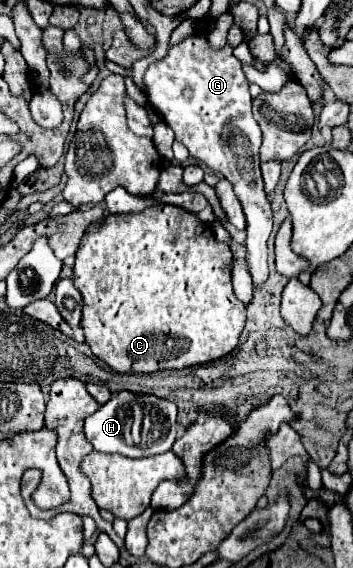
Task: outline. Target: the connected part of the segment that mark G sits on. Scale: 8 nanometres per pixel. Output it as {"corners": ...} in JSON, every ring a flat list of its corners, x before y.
{"corners":[[193,35,179,45,173,45,163,61,147,69,145,85,149,103,175,131,175,139,189,149,189,155,197,163,207,165,231,181,235,195,243,205,247,223,245,247,249,275,255,289,263,287,269,277,267,239,273,223,259,169,261,129,251,113,249,81,245,79,241,61,233,55,229,45,225,45,221,51,213,51,203,35]]}

